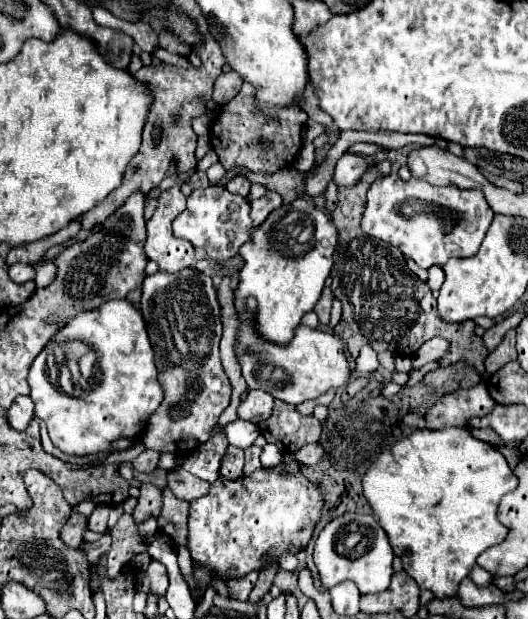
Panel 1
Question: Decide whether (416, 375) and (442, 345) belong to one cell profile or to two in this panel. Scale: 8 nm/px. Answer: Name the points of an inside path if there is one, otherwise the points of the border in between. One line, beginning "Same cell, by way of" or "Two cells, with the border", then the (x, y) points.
Two cells, with the border (412, 371), (420, 370), (423, 366), (429, 364), (430, 362), (439, 361)

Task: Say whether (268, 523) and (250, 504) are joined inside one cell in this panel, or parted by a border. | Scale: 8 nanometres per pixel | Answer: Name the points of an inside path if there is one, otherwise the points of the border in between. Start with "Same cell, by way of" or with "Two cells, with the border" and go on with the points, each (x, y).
Same cell, by way of (259, 512)

